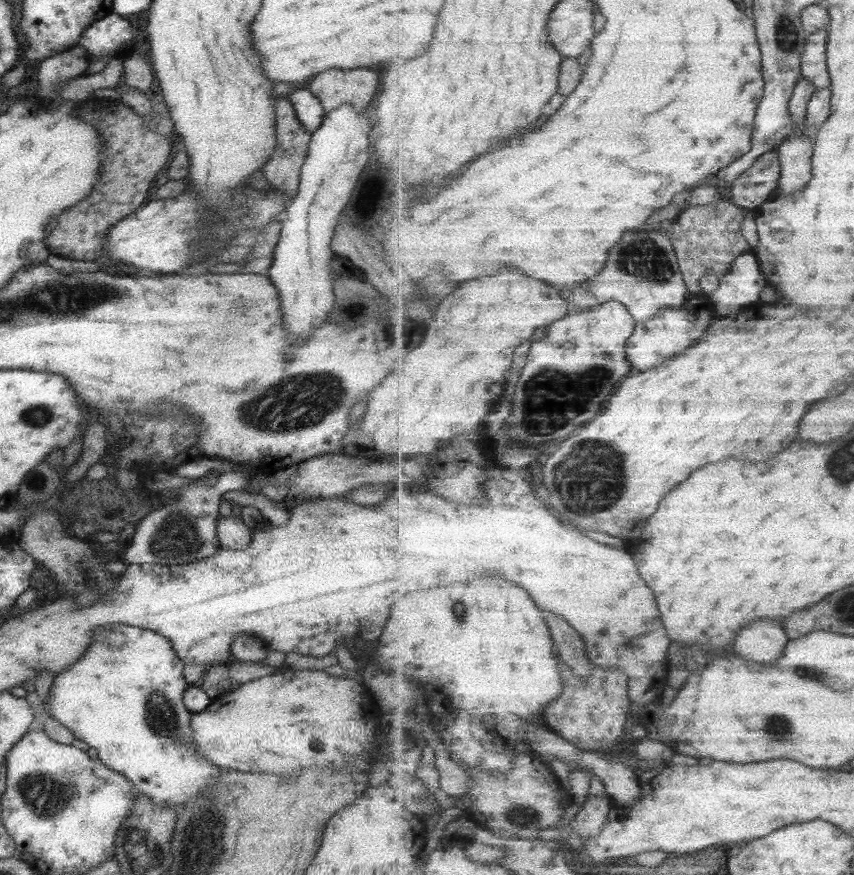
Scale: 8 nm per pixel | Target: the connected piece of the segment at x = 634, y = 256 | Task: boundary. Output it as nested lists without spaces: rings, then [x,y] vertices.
[[[653,228],[651,232],[627,232],[609,256],[609,264],[605,264],[603,272],[593,276],[588,284],[598,303],[608,303],[612,300],[621,302],[634,317],[636,322],[648,321],[661,312],[661,308],[679,307],[691,298],[691,292],[686,280],[676,248],[667,234],[661,234],[661,229]]]

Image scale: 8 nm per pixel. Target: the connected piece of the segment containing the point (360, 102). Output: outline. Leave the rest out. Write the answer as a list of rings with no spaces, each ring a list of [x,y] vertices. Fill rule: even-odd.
[[[328,68],[313,75],[313,80],[309,82],[308,91],[317,97],[325,114],[343,103],[351,103],[356,111],[363,111],[374,103],[378,89],[378,75],[377,68],[353,68],[353,70]]]

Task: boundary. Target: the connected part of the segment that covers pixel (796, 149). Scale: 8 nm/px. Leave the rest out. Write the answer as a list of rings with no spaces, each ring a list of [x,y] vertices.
[[[797,133],[785,139],[779,148],[782,175],[779,193],[794,195],[802,191],[813,178],[813,138]]]

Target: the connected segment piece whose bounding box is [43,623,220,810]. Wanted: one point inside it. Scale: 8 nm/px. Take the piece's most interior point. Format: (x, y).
(123, 698)

